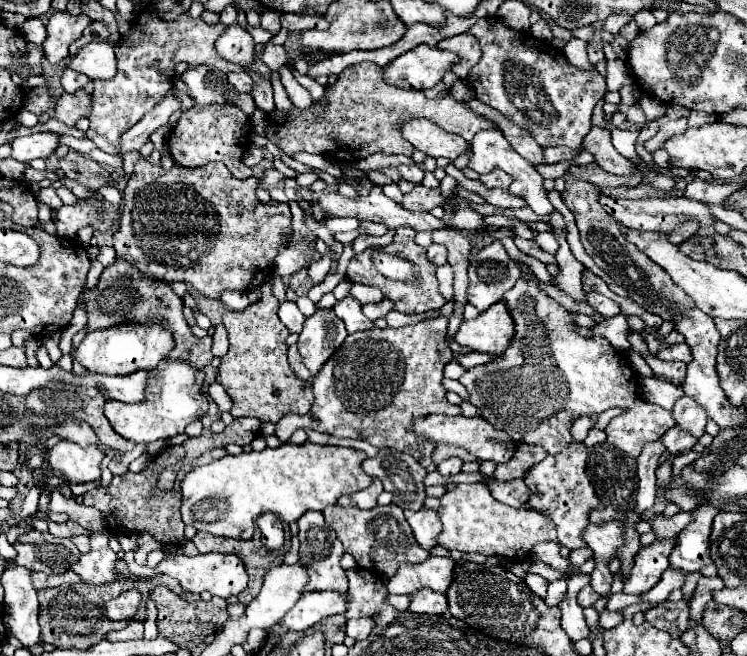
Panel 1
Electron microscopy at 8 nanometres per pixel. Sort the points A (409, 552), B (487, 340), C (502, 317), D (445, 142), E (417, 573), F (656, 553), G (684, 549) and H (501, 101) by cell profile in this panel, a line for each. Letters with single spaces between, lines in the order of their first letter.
A
B C
D
E
F
G
H

